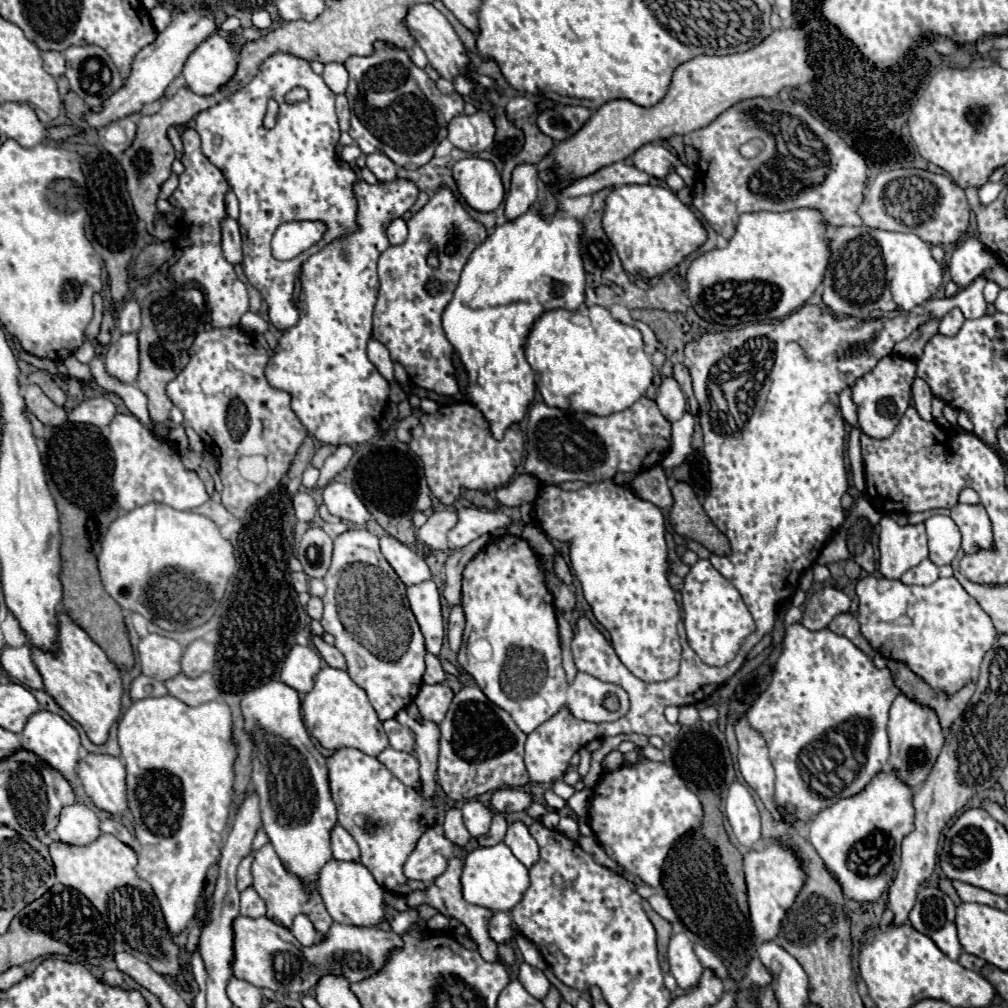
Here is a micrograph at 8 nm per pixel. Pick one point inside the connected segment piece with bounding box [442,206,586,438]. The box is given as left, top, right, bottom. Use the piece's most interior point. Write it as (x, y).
(532, 264)

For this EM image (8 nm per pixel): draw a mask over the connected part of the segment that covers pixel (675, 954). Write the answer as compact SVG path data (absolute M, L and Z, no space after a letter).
M686 934L672 936L668 946L668 964L678 986L684 990L694 988L704 972L700 960L694 954L694 944Z

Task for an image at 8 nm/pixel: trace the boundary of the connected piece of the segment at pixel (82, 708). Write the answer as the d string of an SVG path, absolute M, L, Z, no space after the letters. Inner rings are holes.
M58 614L60 622L60 654L48 654L32 648L32 660L44 678L44 690L60 704L86 732L94 744L104 744L112 724L122 712L122 678L114 662L108 660L104 650L66 614Z

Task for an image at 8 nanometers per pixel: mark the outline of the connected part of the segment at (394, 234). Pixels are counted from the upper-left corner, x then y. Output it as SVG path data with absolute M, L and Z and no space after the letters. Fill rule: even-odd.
M396 218L390 226L388 226L388 240L392 242L392 244L402 244L404 240L406 240L406 222L404 220L400 220L400 218Z

